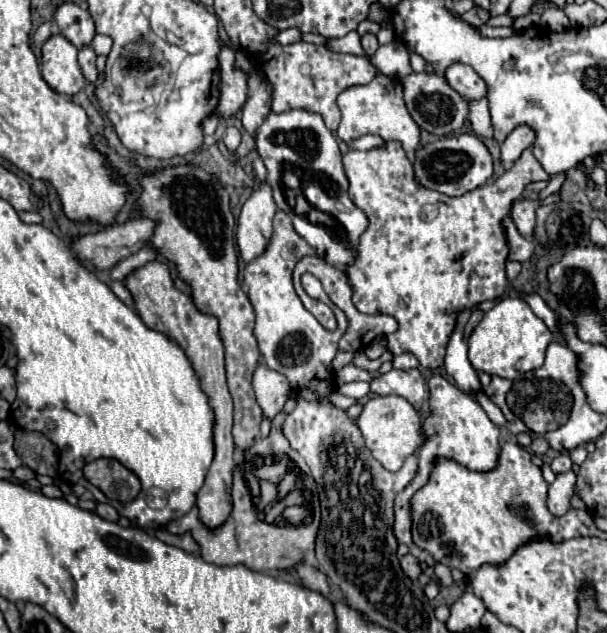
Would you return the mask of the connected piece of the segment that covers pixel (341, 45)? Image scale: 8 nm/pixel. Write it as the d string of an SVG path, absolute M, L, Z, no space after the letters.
M350 31L348 35L344 37L338 37L338 39L330 39L328 47L336 53L352 53L352 55L360 55L360 57L368 57L364 55L364 49L360 45L360 35L358 31Z

